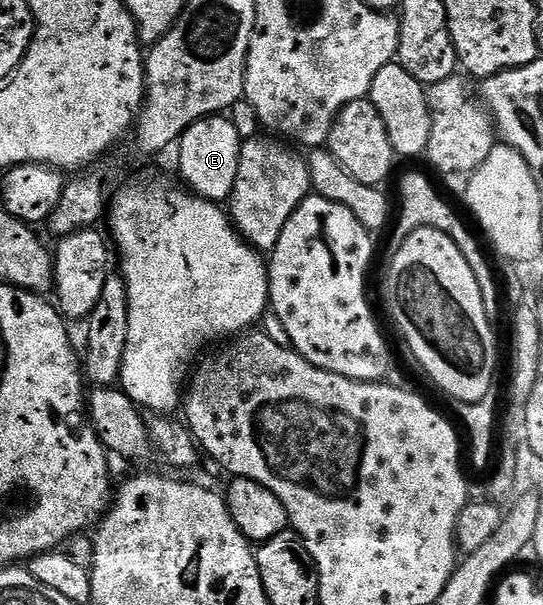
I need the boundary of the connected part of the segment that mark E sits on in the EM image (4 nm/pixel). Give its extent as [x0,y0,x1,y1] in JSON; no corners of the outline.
[177,116,243,202]

